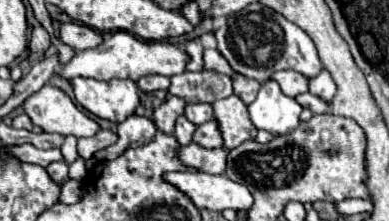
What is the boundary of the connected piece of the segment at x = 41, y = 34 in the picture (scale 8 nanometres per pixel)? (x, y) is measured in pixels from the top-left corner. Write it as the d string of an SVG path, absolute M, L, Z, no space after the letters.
M35 26L31 32L31 40L29 40L29 50L31 52L45 52L49 48L49 34L43 26Z

